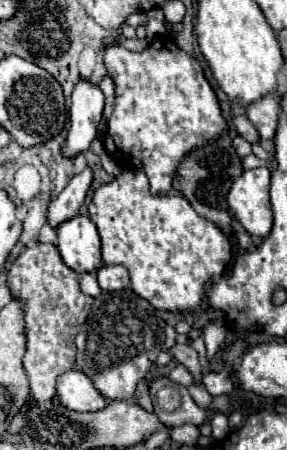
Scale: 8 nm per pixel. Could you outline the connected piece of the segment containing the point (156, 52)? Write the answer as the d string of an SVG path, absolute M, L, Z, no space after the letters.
M172 39L152 41L150 47L140 53L132 53L122 45L114 45L104 53L104 61L110 77L116 83L116 105L112 117L108 119L104 147L122 169L144 171L150 179L150 191L154 195L168 193L172 189L172 179L176 175L180 157L200 145L206 145L208 141L216 141L216 137L226 133L226 121L220 113L218 99L206 81L200 63L182 51Z

